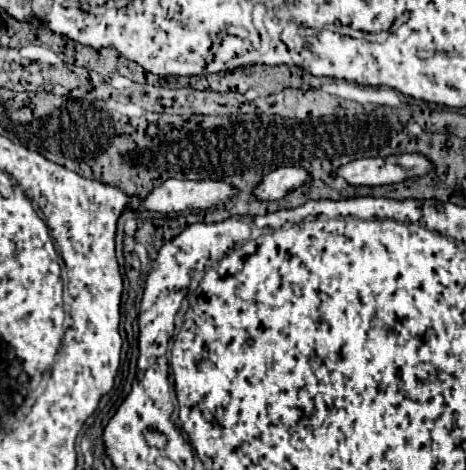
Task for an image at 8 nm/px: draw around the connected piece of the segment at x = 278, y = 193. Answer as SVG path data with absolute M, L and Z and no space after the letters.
M302 166L276 168L266 176L266 180L262 180L262 184L258 184L254 194L260 200L280 200L288 192L300 188L308 178L310 174Z

